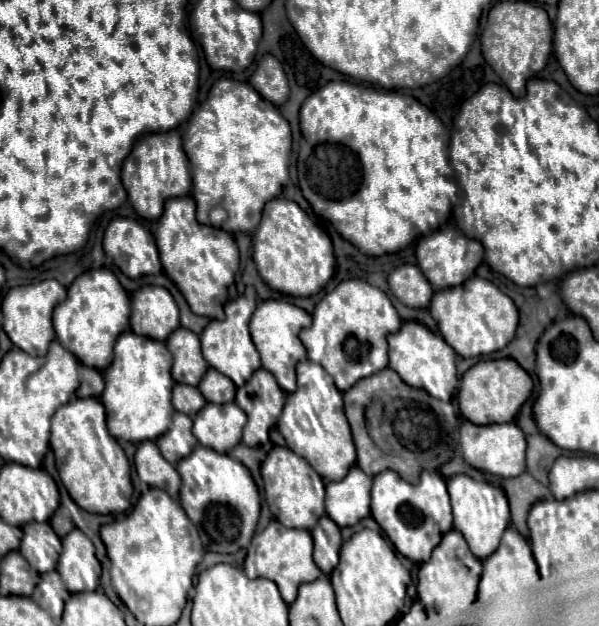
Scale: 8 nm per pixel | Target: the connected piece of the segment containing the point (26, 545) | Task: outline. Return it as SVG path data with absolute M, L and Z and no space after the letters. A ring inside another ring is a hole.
M33 521L23 525L19 553L29 561L35 571L47 573L53 571L57 565L57 559L61 555L61 539L55 535L49 523Z

